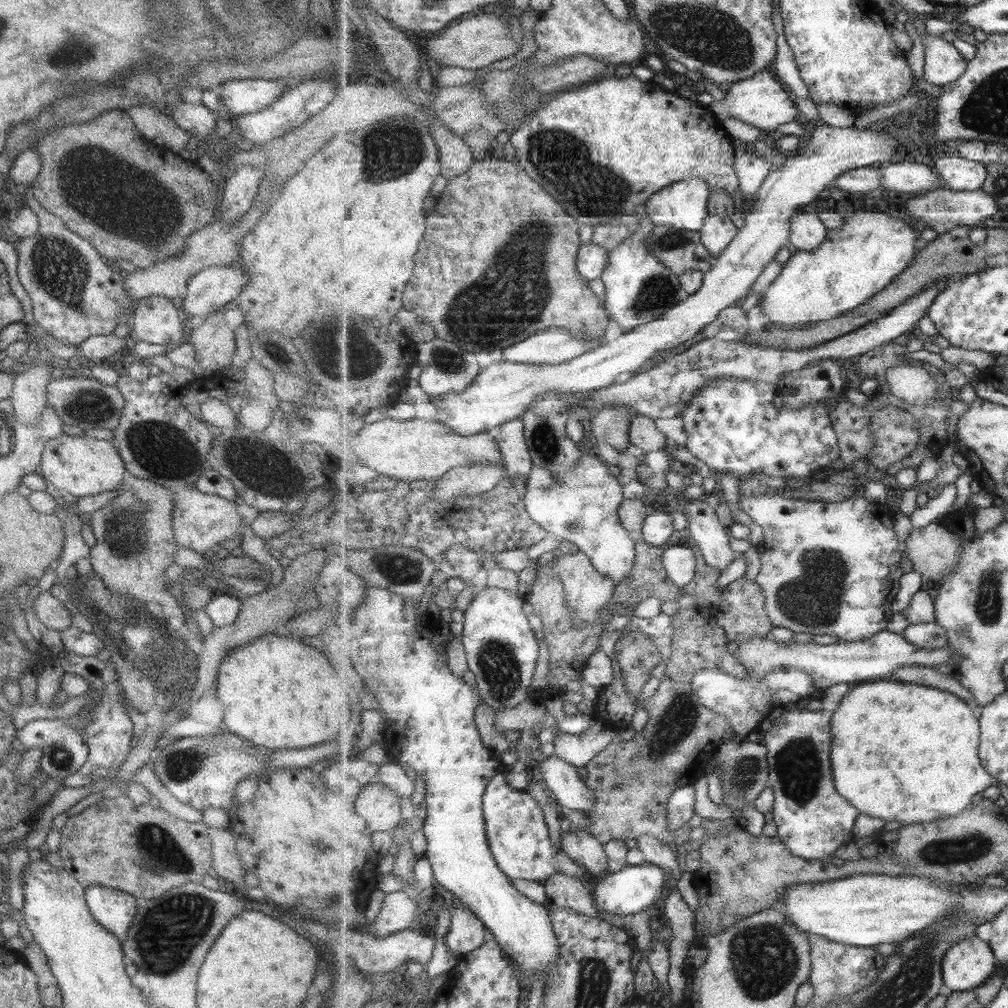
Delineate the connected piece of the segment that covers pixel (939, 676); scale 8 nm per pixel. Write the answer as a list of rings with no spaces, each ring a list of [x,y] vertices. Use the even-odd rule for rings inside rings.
[[[903,665],[901,668],[893,671],[889,677],[892,680],[901,683],[913,683],[920,685],[929,685],[929,687],[943,689],[960,696],[963,701],[973,708],[977,715],[982,714],[983,707],[977,706],[975,696],[971,694],[961,681],[954,674],[943,674],[936,667],[926,667],[923,665]]]

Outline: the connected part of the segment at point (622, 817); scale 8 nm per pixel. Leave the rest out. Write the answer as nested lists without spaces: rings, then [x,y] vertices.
[[[697,602],[686,603],[673,615],[675,634],[673,634],[672,663],[658,694],[651,699],[643,695],[643,687],[653,678],[651,676],[653,669],[663,661],[663,654],[655,644],[655,640],[636,630],[625,634],[615,646],[624,686],[628,694],[635,697],[637,704],[648,712],[648,721],[643,730],[636,733],[632,739],[627,742],[615,740],[585,767],[587,770],[585,781],[597,798],[596,804],[585,815],[588,825],[583,827],[583,832],[595,836],[603,845],[615,840],[637,840],[641,836],[652,835],[672,847],[687,846],[687,839],[692,833],[689,824],[676,832],[670,830],[670,814],[668,814],[670,796],[676,794],[681,787],[693,785],[701,776],[705,776],[711,758],[716,756],[718,748],[732,733],[729,720],[725,716],[714,716],[713,712],[701,702],[693,688],[693,676],[703,669],[719,669],[741,679],[749,675],[746,666],[741,664],[737,656],[733,656],[734,644],[726,635],[725,629],[719,626],[717,615],[718,611],[714,606],[702,606]]]

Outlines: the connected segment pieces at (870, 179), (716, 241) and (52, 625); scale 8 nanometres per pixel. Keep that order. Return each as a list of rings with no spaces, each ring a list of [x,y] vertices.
[[[879,166],[856,168],[839,175],[839,178],[829,183],[831,188],[845,190],[845,192],[869,192],[882,190],[881,170]]]
[[[709,215],[704,222],[701,231],[701,240],[711,255],[719,258],[723,251],[731,244],[731,241],[740,234],[740,229],[733,224],[729,217],[721,215]]]
[[[48,591],[37,594],[32,605],[35,617],[47,628],[62,631],[71,624],[72,617],[61,602]]]

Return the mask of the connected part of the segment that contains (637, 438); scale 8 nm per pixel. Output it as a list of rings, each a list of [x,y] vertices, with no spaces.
[[[643,415],[633,416],[629,434],[632,444],[645,453],[663,451],[667,448],[667,436],[657,430],[652,418]]]

